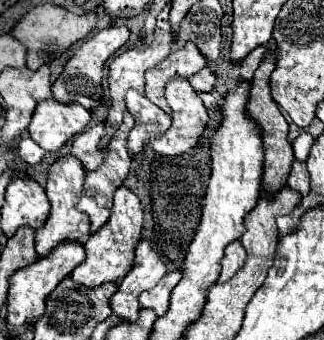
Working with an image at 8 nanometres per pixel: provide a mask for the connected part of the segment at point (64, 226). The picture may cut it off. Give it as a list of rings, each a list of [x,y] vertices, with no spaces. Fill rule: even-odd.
[[[72,155],[60,157],[50,167],[48,183],[44,189],[46,189],[46,195],[48,195],[52,209],[50,209],[50,217],[48,217],[46,225],[42,229],[36,229],[36,253],[38,253],[38,257],[46,257],[54,247],[58,247],[60,243],[66,243],[66,241],[76,241],[82,245],[88,241],[88,217],[84,217],[84,213],[80,213],[76,209],[76,201],[80,199],[80,193],[84,187],[84,177],[86,177],[84,167]]]

